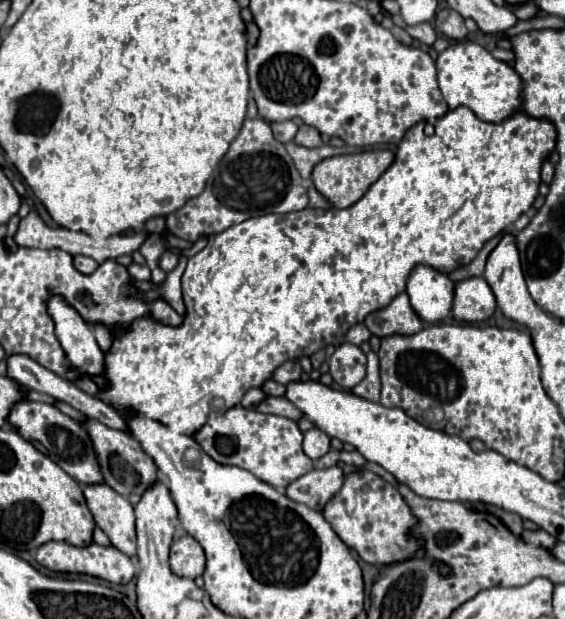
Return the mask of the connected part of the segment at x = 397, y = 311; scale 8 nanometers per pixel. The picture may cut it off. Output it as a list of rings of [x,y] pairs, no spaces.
[[[400,293],[396,295],[388,307],[370,313],[364,319],[364,325],[370,329],[370,333],[384,337],[392,333],[404,333],[410,335],[412,331],[420,331],[424,327],[422,319],[414,313],[408,295]]]

